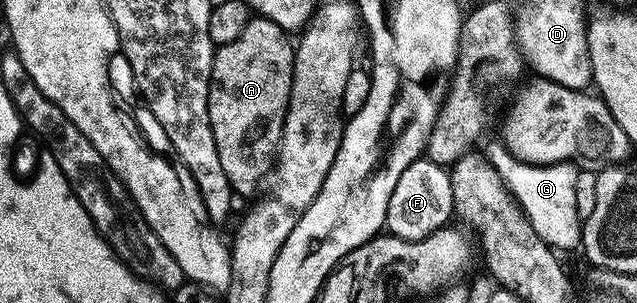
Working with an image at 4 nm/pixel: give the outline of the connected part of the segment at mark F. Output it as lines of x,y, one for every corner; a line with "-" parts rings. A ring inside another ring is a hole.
420,159
409,163
393,195
389,195
386,232
405,240
423,240
426,236
446,226
455,213
453,187
444,166
439,166
435,159
-
431,160
431,161
427,161

